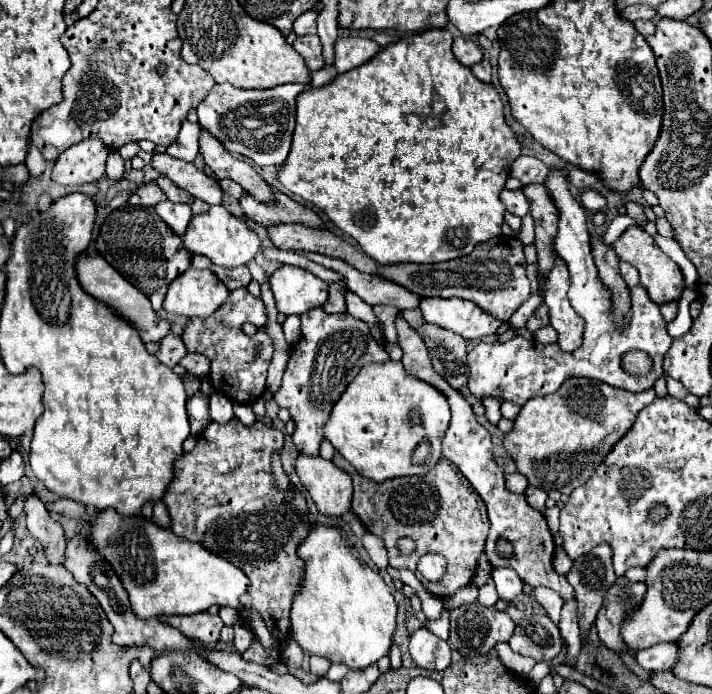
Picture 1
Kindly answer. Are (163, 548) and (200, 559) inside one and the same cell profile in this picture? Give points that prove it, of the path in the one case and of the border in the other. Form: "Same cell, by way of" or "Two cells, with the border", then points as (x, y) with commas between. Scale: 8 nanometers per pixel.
Same cell, by way of (187, 557)

